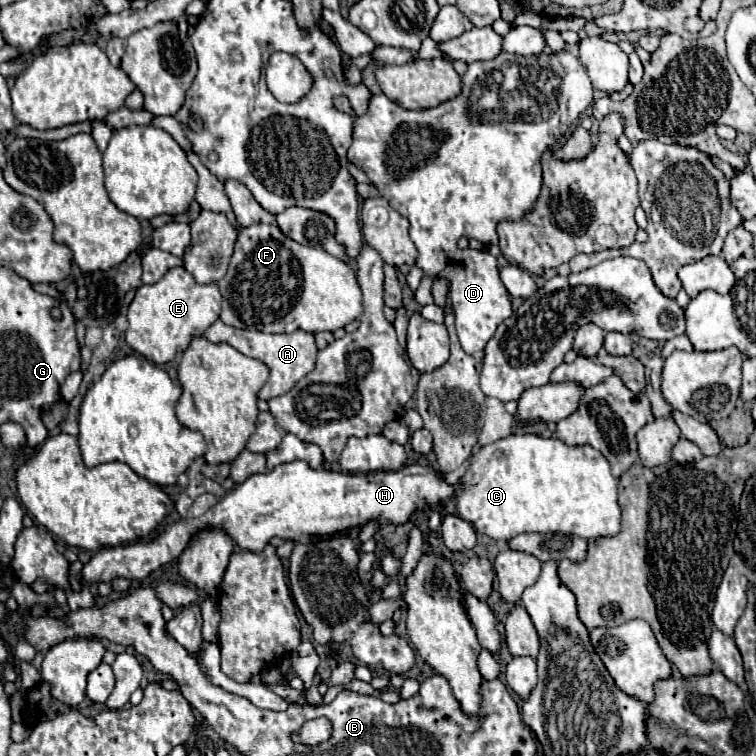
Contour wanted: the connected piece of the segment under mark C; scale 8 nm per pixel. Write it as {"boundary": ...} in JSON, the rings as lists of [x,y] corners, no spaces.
{"boundary":[[[511,434],[493,444],[485,444],[471,456],[465,474],[461,476],[461,490],[455,496],[457,516],[471,522],[477,532],[505,540],[525,534],[575,534],[585,540],[599,536],[615,536],[619,532],[621,510],[617,504],[617,480],[611,476],[605,456],[591,446],[565,446],[559,438],[541,438],[535,434]]]}

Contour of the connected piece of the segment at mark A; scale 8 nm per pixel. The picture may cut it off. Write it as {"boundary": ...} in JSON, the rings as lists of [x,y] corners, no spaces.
{"boundary":[[[217,320],[213,326],[209,326],[205,330],[203,336],[213,344],[225,342],[225,344],[233,346],[237,352],[241,352],[249,358],[261,360],[269,368],[269,380],[263,384],[263,388],[259,392],[261,400],[269,400],[273,396],[281,396],[281,394],[289,392],[295,386],[295,382],[299,382],[315,366],[317,348],[315,348],[313,334],[303,332],[303,330],[295,330],[293,334],[263,334],[263,332],[231,328],[231,326],[225,326],[221,320]]]}

